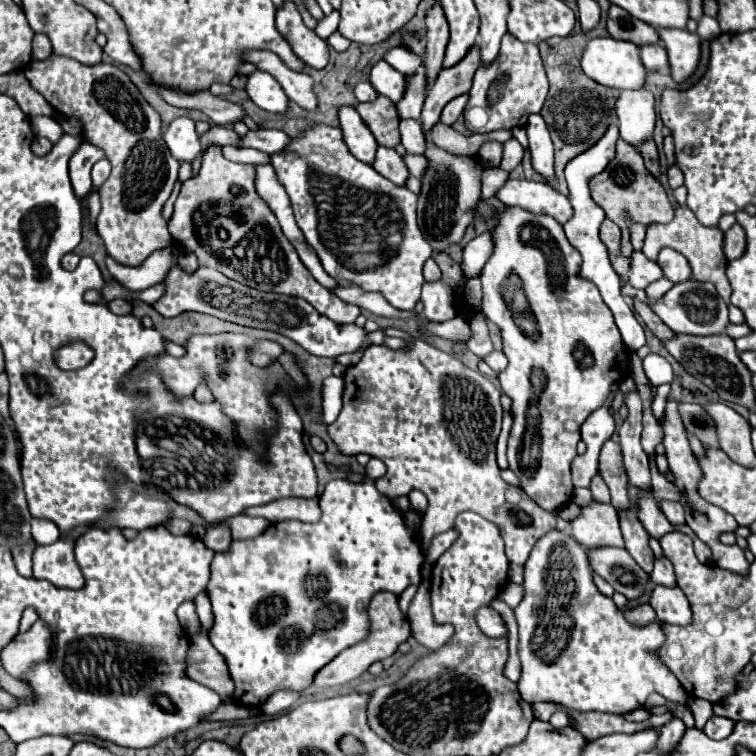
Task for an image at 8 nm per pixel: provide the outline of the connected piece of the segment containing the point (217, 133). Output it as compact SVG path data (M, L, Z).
M212 126L202 138L202 146L210 146L210 144L222 144L222 146L236 146L236 142L240 142L240 136L224 126Z

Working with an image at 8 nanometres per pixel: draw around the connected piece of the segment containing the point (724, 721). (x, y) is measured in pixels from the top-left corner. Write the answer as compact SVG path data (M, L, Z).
M712 716L704 726L704 734L712 740L724 740L732 734L732 728L734 728L734 722L730 718Z

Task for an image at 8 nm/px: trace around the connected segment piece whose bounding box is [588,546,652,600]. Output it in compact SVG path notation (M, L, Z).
M598 548L588 550L592 570L600 574L612 588L624 594L628 600L638 600L644 592L652 590L650 576L638 566L638 562L624 548Z

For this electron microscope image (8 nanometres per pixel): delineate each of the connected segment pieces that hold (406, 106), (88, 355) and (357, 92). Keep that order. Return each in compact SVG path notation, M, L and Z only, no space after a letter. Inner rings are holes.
M424 68L418 70L418 74L408 76L408 88L404 98L396 104L398 108L398 116L400 118L420 118L422 112L422 104L426 98L426 80L424 80Z
M72 342L68 346L62 346L54 358L56 358L56 364L62 368L62 370L76 370L76 368L82 368L86 366L90 360L92 360L94 352L84 344L84 342Z
M360 82L354 88L354 96L358 98L358 102L374 102L378 98L378 92L374 90L374 86L370 82Z

